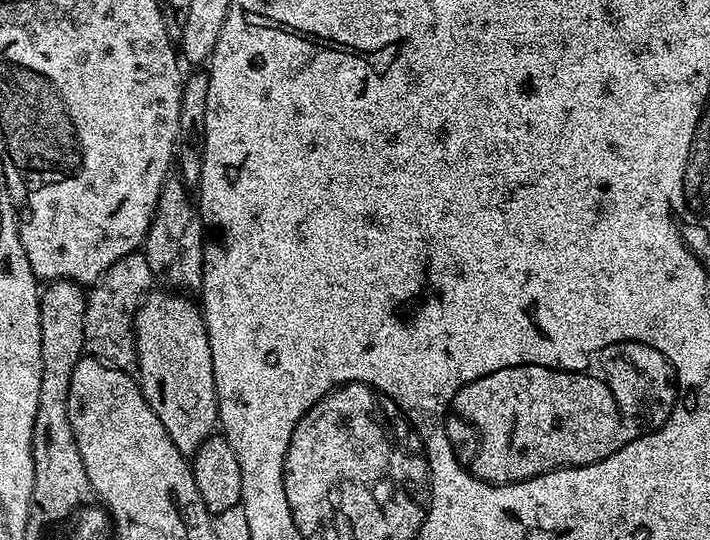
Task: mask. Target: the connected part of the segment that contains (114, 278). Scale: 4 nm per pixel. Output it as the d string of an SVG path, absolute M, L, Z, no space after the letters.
M134 251L129 256L123 256L106 275L100 277L99 284L87 293L85 306L85 342L84 351L111 364L114 368L131 369L136 364L136 334L134 321L136 312L144 302L144 297L153 291L154 277L146 258Z

